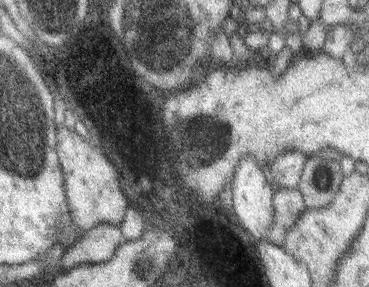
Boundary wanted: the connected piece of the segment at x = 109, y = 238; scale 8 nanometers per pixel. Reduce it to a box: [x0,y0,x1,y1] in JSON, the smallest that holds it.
[58,224,124,270]

